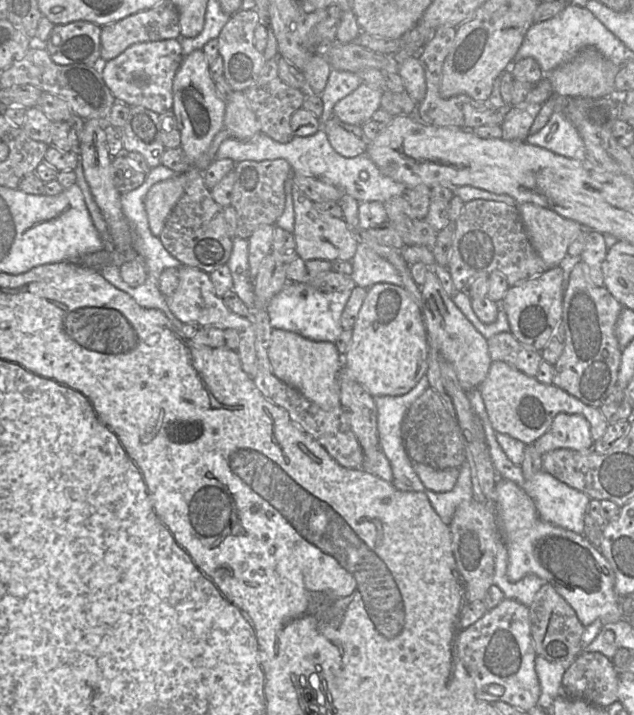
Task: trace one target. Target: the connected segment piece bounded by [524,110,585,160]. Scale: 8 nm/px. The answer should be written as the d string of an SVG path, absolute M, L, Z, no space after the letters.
M558 110L554 111L541 130L530 134L524 142L545 148L558 155L584 160L585 144L579 131Z

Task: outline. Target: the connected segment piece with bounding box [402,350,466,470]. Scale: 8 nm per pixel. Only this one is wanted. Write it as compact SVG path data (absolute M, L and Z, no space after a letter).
M430 350L427 379L429 388L408 408L402 421L402 438L411 462L435 469L460 468L466 462L466 438L453 409L453 402L441 382L439 353Z

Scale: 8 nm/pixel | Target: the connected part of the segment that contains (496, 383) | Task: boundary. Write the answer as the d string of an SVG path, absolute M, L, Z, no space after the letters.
M503 361L492 363L479 390L493 430L497 434L507 434L518 439L525 445L532 444L542 436L560 413L583 415L590 424L594 441L600 439L609 426L598 408L587 406L554 384L541 383L534 376L529 376Z

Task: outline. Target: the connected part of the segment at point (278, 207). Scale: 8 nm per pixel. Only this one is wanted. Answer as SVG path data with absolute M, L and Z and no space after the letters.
M284 159L242 161L236 163L233 172L235 183L229 206L237 212L237 229L234 238L248 239L262 225L275 225L286 206L285 184L293 170Z

